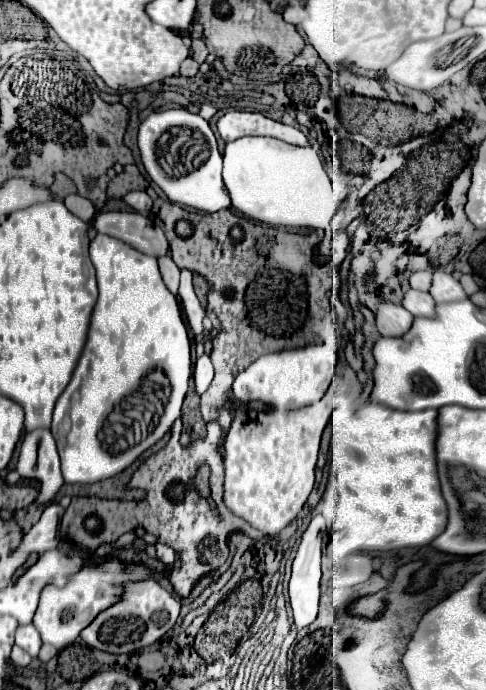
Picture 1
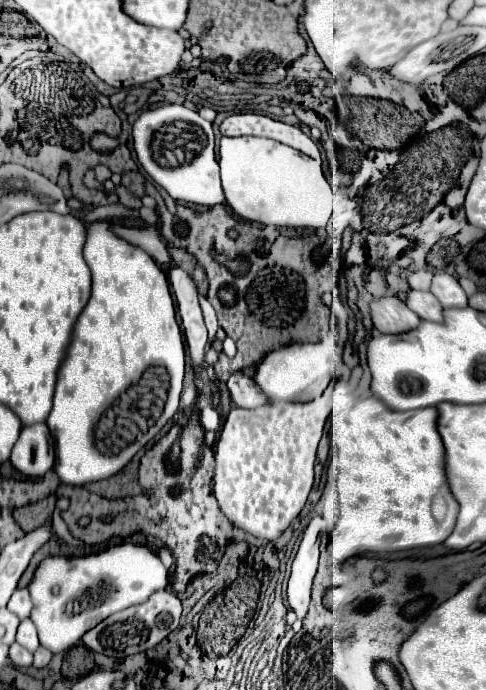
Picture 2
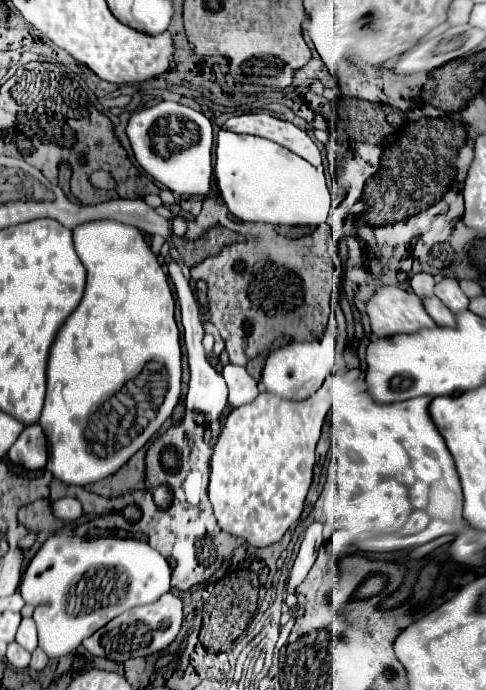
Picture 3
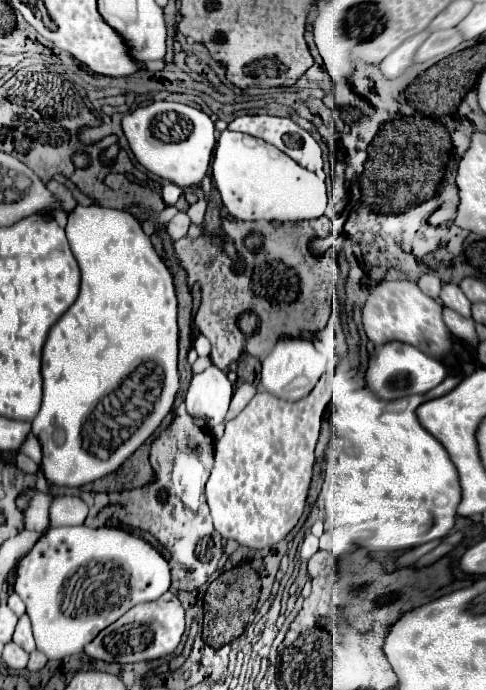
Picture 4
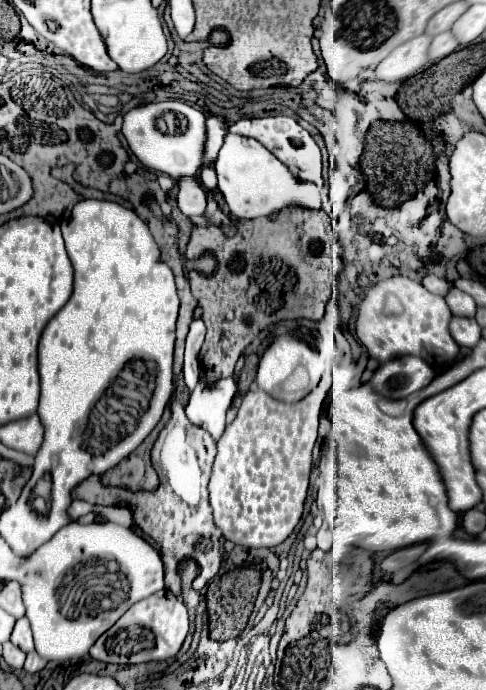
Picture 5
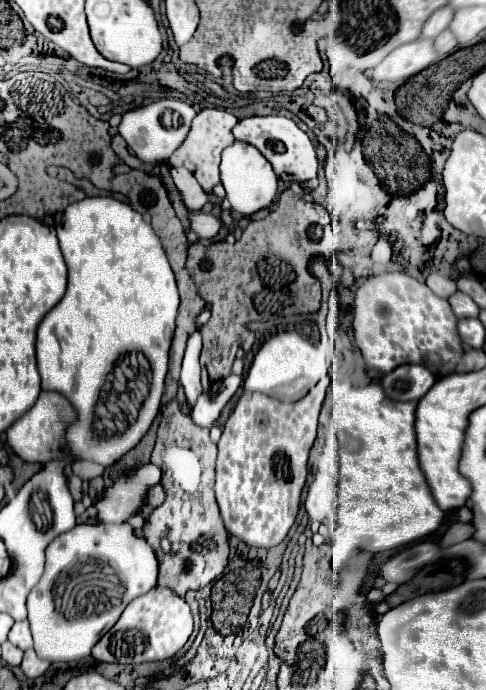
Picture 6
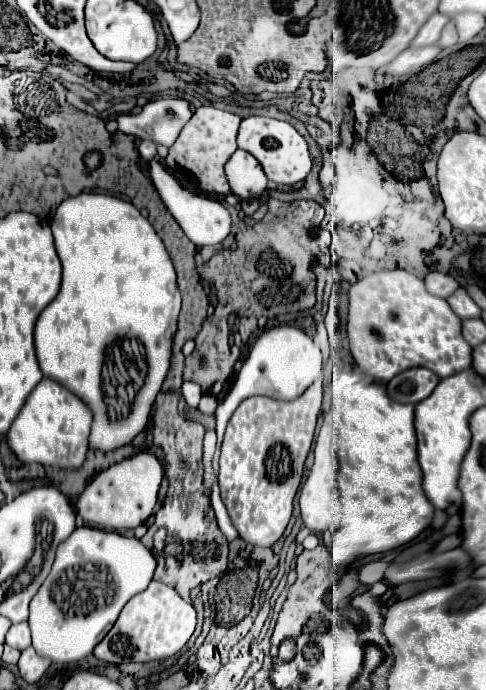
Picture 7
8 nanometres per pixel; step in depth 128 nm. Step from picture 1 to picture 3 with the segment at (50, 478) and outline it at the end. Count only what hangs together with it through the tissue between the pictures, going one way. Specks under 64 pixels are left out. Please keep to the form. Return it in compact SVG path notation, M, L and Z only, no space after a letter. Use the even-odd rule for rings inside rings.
M38 424L26 426L24 432L8 450L8 458L14 464L22 464L28 470L44 468L48 462L48 446L42 428Z

